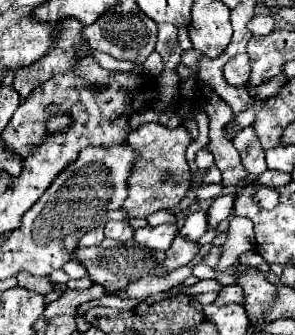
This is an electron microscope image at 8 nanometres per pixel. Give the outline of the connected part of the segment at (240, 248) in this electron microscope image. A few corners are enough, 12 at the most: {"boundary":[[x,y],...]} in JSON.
{"boundary":[[230,216],[230,230],[214,268],[235,265],[255,247],[252,222]]}

